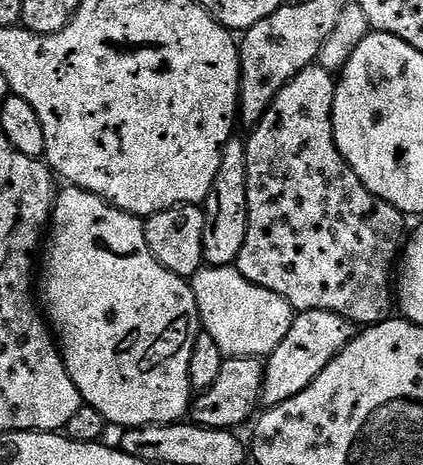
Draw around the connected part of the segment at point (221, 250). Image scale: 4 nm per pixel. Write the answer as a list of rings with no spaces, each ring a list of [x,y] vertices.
[[[243,139],[229,140],[222,154],[222,166],[218,166],[218,178],[214,178],[214,186],[210,186],[210,194],[202,205],[204,210],[204,263],[214,268],[227,268],[235,265],[242,254],[242,246],[246,246],[246,230],[248,229],[248,175],[246,174],[246,144]]]

